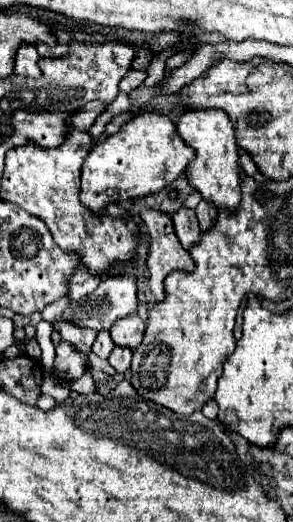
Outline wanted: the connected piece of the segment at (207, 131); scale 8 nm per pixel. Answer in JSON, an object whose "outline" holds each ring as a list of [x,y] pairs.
{"outline":[[[184,110],[178,118],[178,134],[196,150],[196,158],[188,164],[188,180],[202,198],[214,202],[218,208],[236,208],[240,202],[240,168],[234,126],[224,110]]]}

